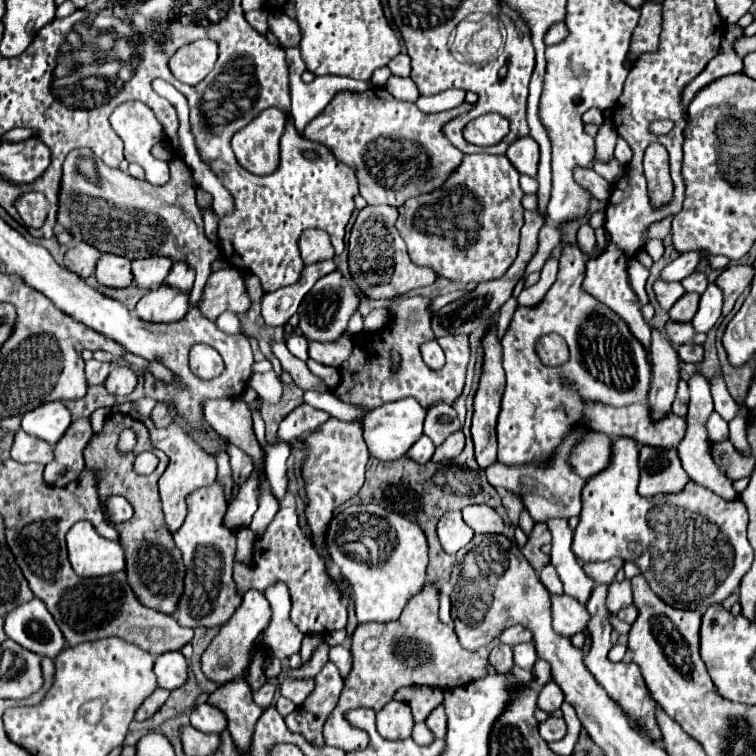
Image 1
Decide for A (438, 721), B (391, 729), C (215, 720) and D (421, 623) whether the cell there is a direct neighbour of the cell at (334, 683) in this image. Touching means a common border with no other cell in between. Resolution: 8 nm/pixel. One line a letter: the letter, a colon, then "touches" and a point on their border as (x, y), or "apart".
A: apart
B: apart
C: apart
D: touches (331, 711)

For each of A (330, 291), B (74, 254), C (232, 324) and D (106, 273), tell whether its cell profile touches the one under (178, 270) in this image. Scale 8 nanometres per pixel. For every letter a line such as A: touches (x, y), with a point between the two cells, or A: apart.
A: apart
B: apart
C: apart
D: apart

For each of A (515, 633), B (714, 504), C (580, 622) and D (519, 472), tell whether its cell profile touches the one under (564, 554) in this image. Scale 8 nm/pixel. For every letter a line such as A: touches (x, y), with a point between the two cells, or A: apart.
A: apart
B: touches (572, 549)
C: touches (574, 598)
D: touches (557, 518)

